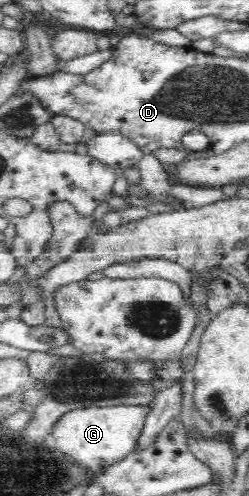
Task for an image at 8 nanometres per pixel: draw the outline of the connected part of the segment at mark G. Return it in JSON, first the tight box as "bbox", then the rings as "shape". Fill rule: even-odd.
{"bbox":[51,406,149,472],"shape":[[[149,406],[87,407],[65,413],[55,423],[51,434],[59,451],[98,472],[99,467],[117,463],[137,449],[149,412]]]}

